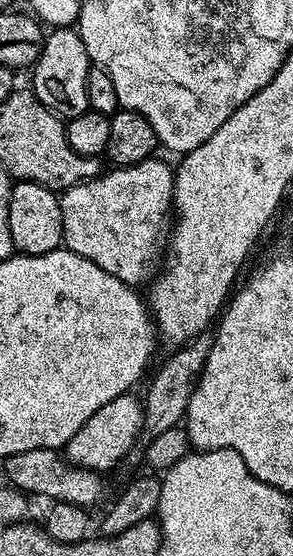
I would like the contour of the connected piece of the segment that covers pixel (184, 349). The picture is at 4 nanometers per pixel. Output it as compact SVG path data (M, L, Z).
M209 333L197 334L184 346L175 349L168 358L162 362L162 367L151 373L150 387L146 390L142 408L142 436L143 443L150 443L160 439L161 433L177 427L186 417L186 409L192 400L195 384L200 380L204 364L208 360L208 352L214 343Z

